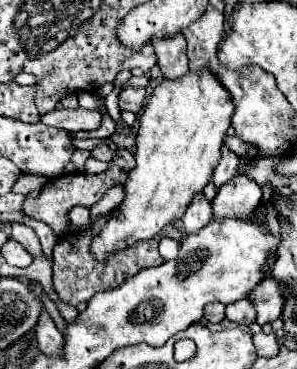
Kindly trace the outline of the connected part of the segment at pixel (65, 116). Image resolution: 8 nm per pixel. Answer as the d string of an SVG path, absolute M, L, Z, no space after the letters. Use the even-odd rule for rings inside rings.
M54 109L46 115L42 115L42 123L66 131L90 131L100 127L102 115L98 111L88 111L88 109Z

